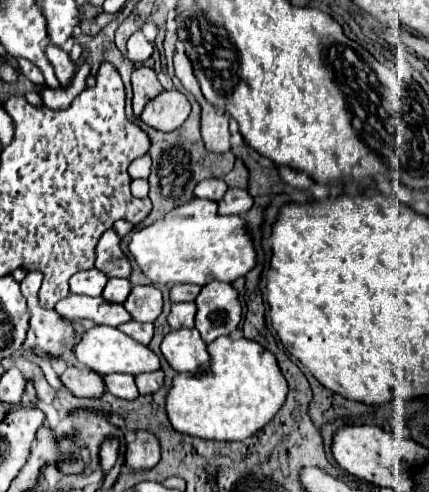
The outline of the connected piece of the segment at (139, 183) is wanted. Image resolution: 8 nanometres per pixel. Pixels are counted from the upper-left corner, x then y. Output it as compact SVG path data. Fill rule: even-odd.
M136 179L131 182L131 192L136 198L145 198L149 193L149 183L146 179Z

